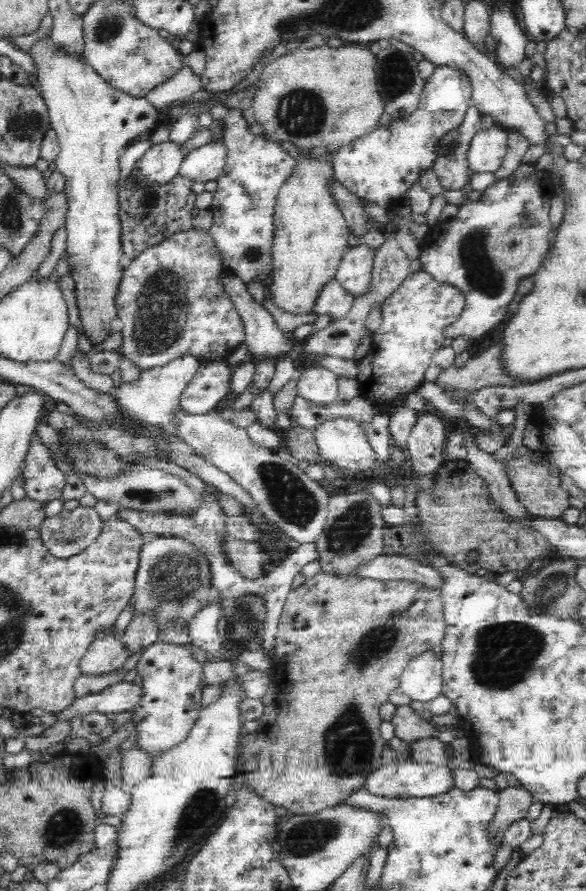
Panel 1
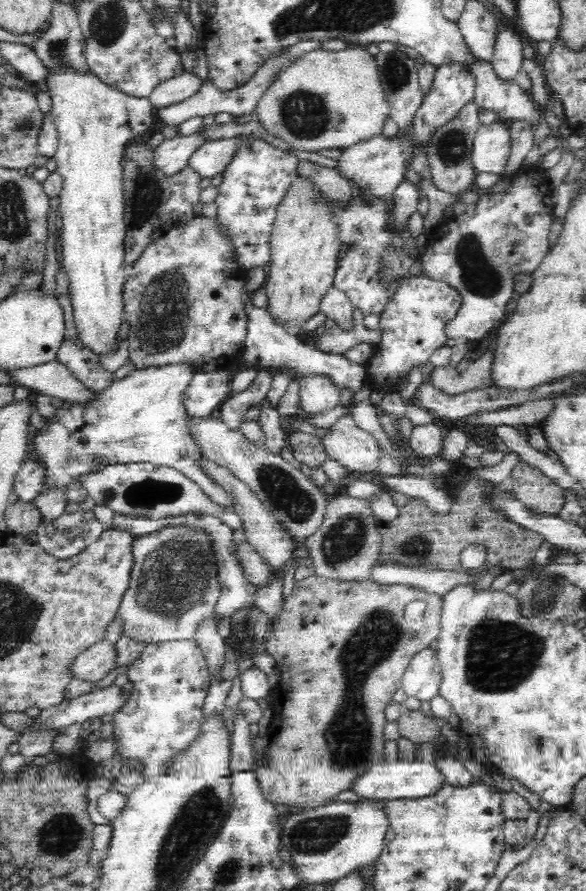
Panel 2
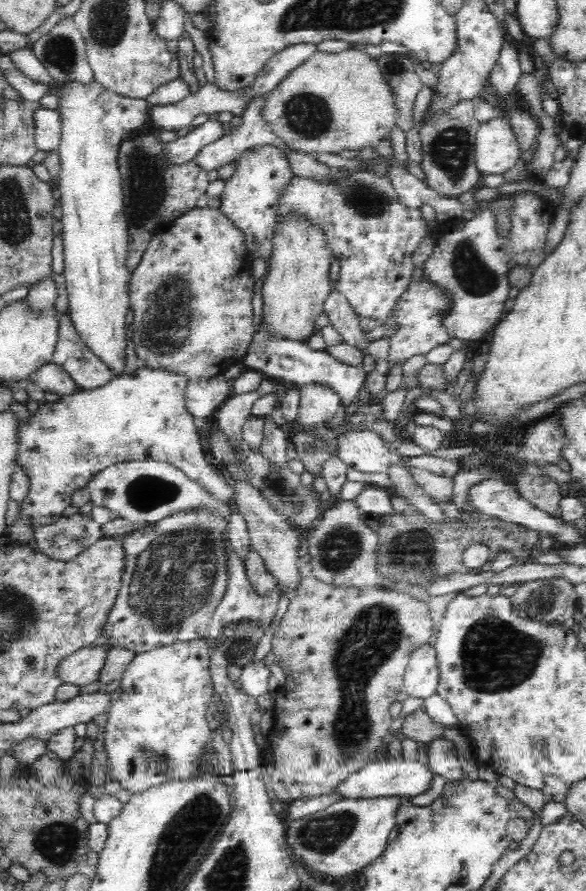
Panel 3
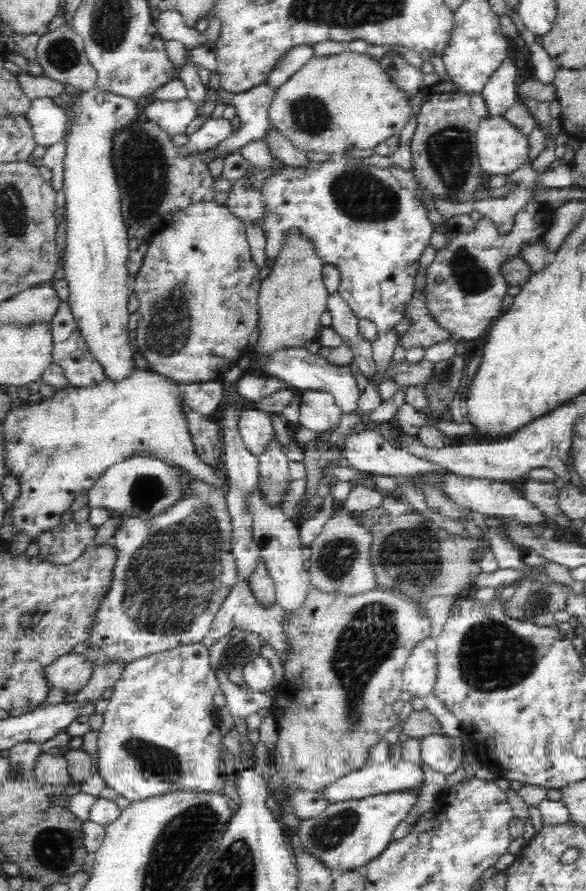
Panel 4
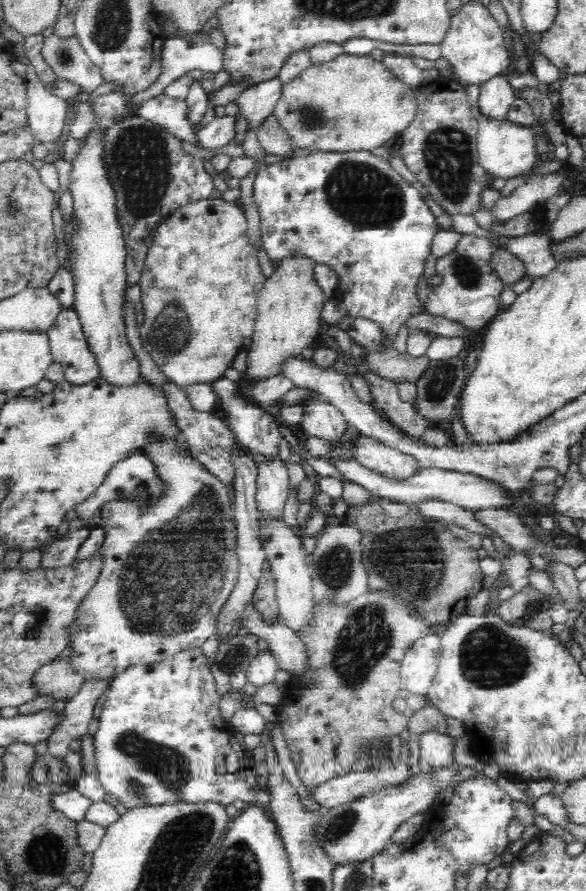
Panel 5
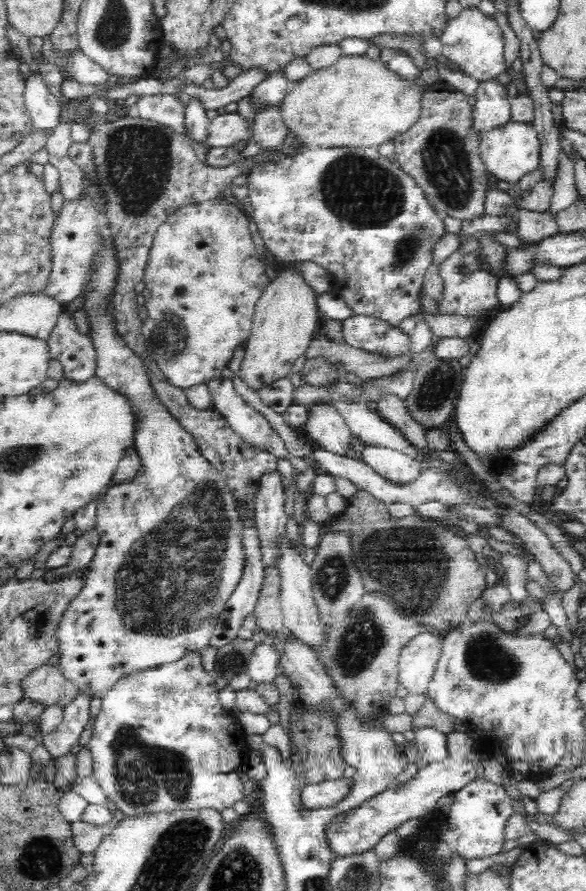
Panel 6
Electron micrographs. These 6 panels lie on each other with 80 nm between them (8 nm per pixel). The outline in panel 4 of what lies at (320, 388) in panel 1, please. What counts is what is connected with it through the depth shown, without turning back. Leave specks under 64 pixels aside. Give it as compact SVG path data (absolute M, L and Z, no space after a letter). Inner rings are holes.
M305 390L299 392L299 395L301 427L314 433L331 433L336 430L342 413L332 394L321 390Z

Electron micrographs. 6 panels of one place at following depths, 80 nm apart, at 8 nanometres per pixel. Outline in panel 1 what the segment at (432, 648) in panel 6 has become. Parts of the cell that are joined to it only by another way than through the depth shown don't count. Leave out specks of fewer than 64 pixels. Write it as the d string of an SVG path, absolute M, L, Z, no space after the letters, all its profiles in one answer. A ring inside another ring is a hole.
M426 651L413 658L402 671L399 687L411 700L430 702L442 694L442 661L438 653Z

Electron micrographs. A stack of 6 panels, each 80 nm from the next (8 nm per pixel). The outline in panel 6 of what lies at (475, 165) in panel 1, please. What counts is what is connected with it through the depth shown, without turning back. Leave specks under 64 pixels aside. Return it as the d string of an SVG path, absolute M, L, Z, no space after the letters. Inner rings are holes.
M511 120L503 127L480 134L479 143L480 156L487 172L494 174L500 181L517 182L522 176L539 168L541 144L532 121L514 122Z

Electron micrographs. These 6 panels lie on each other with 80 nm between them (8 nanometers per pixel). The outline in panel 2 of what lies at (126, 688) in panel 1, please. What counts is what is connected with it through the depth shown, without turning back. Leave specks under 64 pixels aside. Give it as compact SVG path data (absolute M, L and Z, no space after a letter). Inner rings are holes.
M106 686L106 688L93 689L72 699L66 699L58 706L46 708L40 711L35 718L33 730L60 729L71 724L82 724L88 718L104 716L104 714L116 714L126 706L130 700L130 690L124 690L122 686Z

